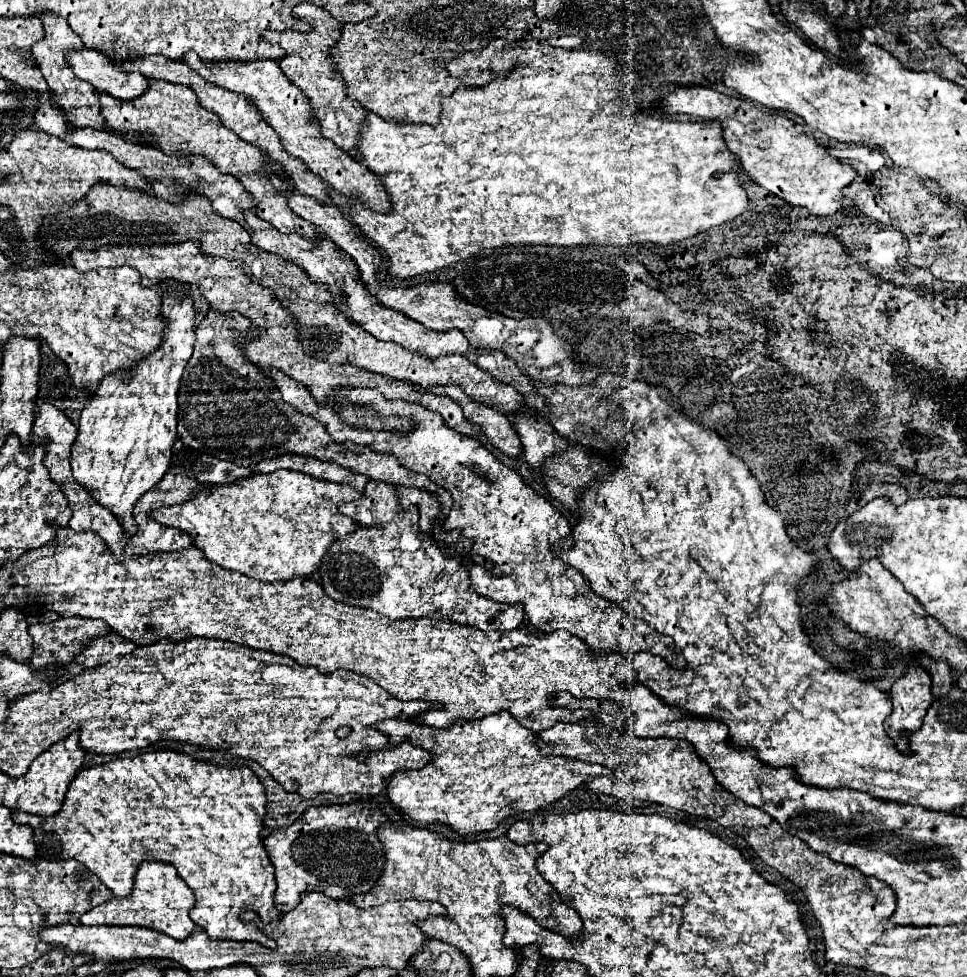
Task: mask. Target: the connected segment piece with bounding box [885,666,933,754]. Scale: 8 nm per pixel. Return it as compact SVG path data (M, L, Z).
M911 666L903 678L895 680L891 688L891 702L893 702L893 714L885 722L887 734L895 740L897 748L903 754L909 754L907 738L901 734L919 730L927 714L927 708L933 702L929 672L921 666Z

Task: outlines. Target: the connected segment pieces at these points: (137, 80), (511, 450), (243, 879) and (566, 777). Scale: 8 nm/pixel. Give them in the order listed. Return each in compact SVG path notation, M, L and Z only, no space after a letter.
M69 50L65 62L79 80L89 82L101 94L109 94L117 100L135 100L149 88L149 80L143 74L119 72L119 68L97 50Z
M451 386L451 388L439 388L437 392L447 394L449 398L457 400L459 406L463 408L463 414L467 416L467 420L471 420L473 424L483 426L485 436L493 442L493 446L497 446L503 454L517 458L523 452L523 444L519 440L519 434L513 428L513 422L509 416L505 416L503 412L493 410L491 406L483 406L475 400L471 400L469 396L465 396L465 392L459 386Z
M173 750L147 752L135 758L119 758L109 764L81 770L69 786L63 810L55 816L39 818L25 812L13 812L17 824L27 824L35 830L35 844L39 858L69 860L75 858L85 864L115 896L129 896L133 890L135 872L143 862L165 862L177 868L179 876L195 895L195 906L190 918L203 928L213 940L259 942L275 948L277 942L265 938L255 926L241 920L241 912L253 910L269 924L281 920L281 912L273 906L275 874L273 864L263 848L263 818L267 800L263 784L249 768L227 768L199 762L187 754Z
M509 712L489 714L469 722L459 718L449 728L431 728L397 718L381 720L375 728L389 736L391 746L411 742L437 756L421 770L401 770L399 776L391 776L385 790L389 800L415 822L439 822L459 836L489 832L509 816L539 810L563 798L589 776L595 776L593 770L599 770L595 764L563 756L543 758L535 746L537 736L519 726Z

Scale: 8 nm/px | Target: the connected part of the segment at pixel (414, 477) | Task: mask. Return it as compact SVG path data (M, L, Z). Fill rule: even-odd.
M211 308L201 326L197 328L195 352L185 370L185 386L181 386L179 440L183 442L183 446L199 454L231 460L247 468L253 468L261 460L281 454L313 456L339 464L355 474L365 474L367 478L377 482L407 488L413 486L433 492L443 508L437 520L445 520L447 508L451 508L453 504L453 498L445 488L431 484L431 480L427 480L424 474L403 468L393 456L375 454L369 447L355 446L353 442L333 442L333 438L317 420L295 412L291 404L283 402L275 382L247 360L243 348L237 348L237 344L247 336L257 336L257 328L239 312L221 314Z

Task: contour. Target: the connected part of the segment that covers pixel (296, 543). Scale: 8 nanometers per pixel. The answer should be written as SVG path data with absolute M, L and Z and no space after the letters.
M277 470L273 474L251 474L229 484L205 484L183 504L163 506L159 510L149 512L149 516L159 524L181 528L183 532L191 534L195 546L205 552L209 562L219 564L227 570L237 570L249 578L277 582L291 580L295 576L309 576L317 570L321 558L325 556L333 540L345 538L357 528L355 522L351 522L339 512L337 504L347 500L359 500L359 496L361 494L349 485L315 480L295 470Z

